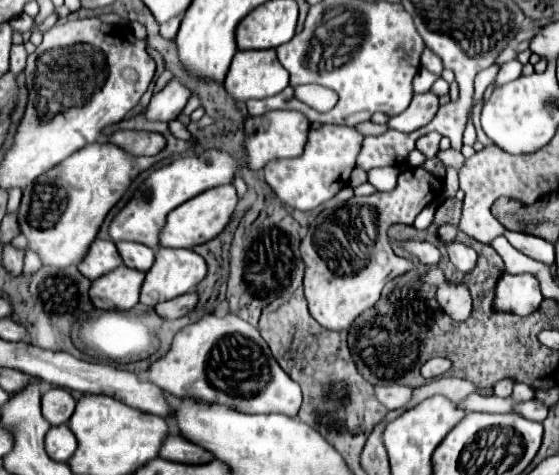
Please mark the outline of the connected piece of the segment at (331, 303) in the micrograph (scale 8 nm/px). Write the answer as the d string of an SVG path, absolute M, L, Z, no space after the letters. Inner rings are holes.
M407 168L399 174L397 186L391 192L375 192L373 196L353 196L347 200L347 204L339 208L325 208L311 224L307 230L307 236L301 242L301 256L305 260L305 298L309 304L311 316L327 330L349 330L353 320L363 314L365 310L373 308L377 298L381 296L383 286L413 270L413 262L395 256L389 244L387 230L389 226L401 222L401 224L413 224L415 216L431 204L439 194L441 194L443 181L431 172L423 168Z

